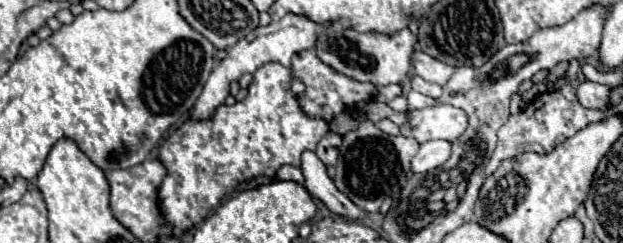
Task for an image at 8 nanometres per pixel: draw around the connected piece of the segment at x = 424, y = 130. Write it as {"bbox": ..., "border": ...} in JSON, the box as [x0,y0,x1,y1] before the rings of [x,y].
{"bbox":[400,104,468,144],"border":[[[436,104],[422,110],[410,110],[408,122],[400,126],[402,136],[416,138],[420,144],[428,140],[454,142],[468,126],[464,110],[450,104]]]}

